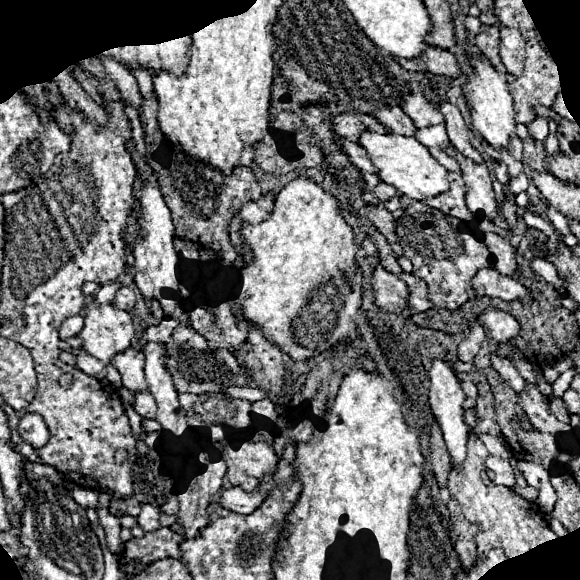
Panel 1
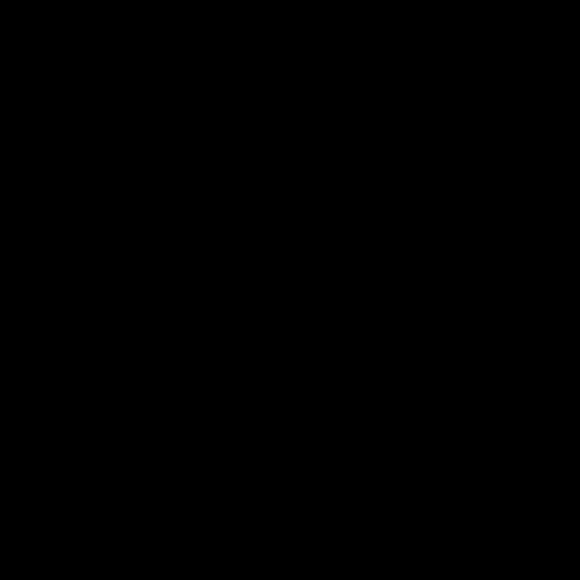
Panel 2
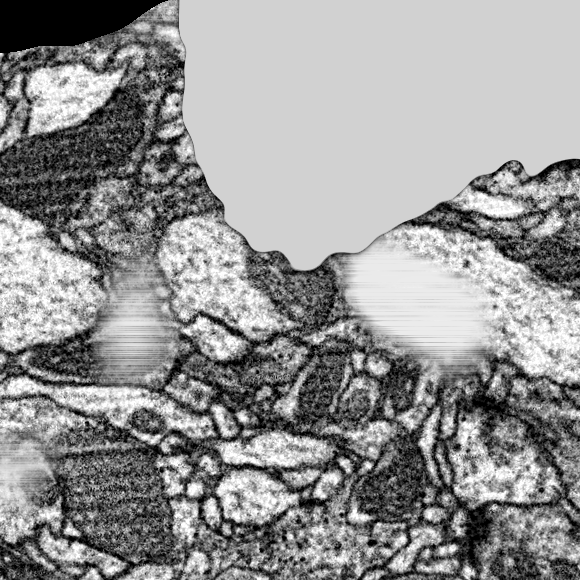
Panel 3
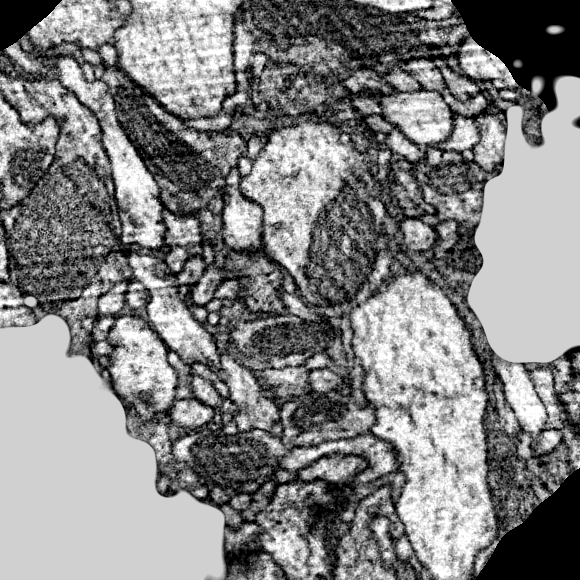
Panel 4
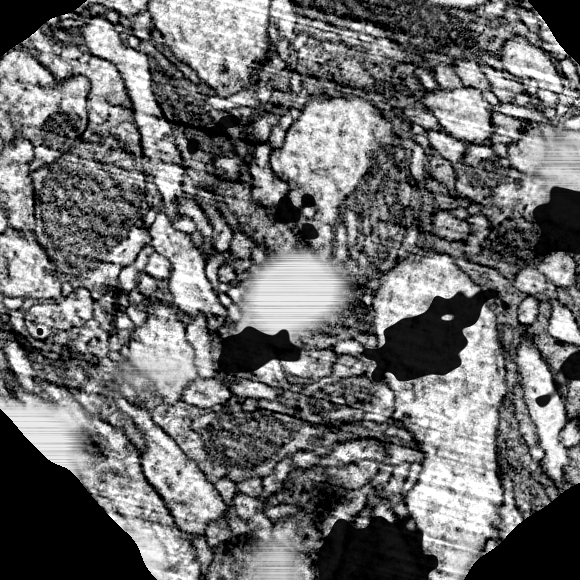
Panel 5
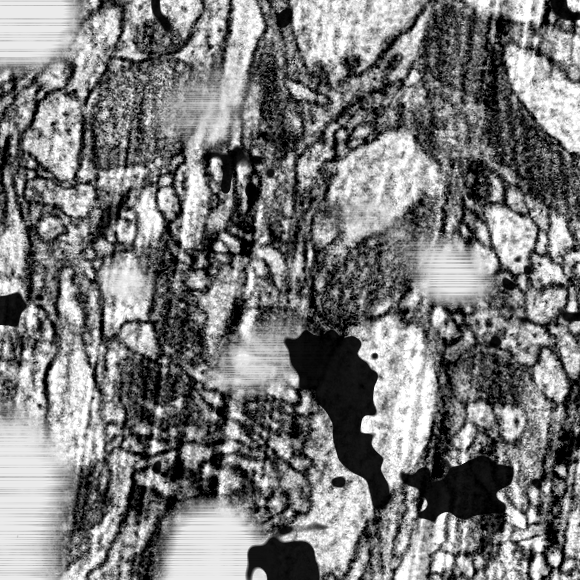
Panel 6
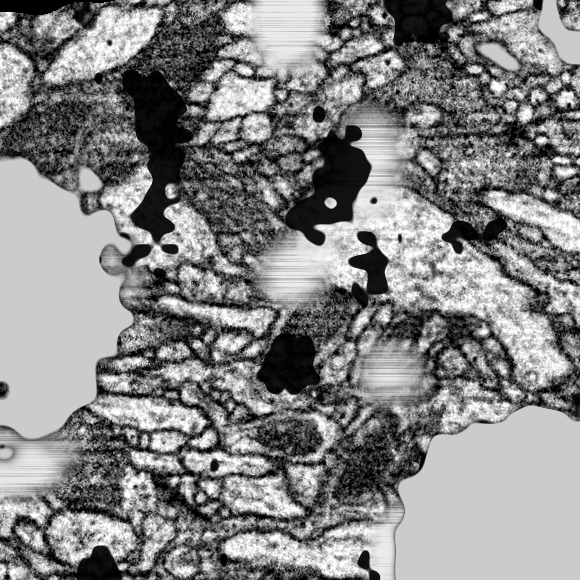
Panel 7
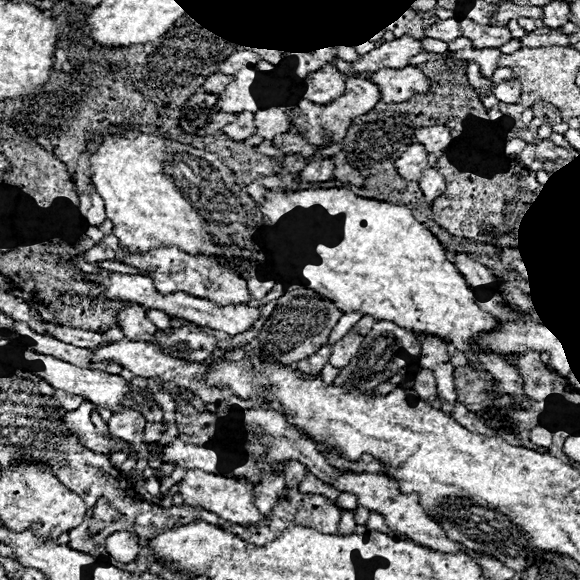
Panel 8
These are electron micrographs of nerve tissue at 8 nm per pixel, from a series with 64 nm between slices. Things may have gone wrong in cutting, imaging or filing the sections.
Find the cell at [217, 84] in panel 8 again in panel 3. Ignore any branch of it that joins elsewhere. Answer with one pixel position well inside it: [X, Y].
[165, 133]

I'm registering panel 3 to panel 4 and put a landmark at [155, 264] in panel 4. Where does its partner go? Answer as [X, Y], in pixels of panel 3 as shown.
[191, 431]

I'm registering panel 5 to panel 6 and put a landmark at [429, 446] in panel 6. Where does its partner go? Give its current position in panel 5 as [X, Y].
[507, 338]

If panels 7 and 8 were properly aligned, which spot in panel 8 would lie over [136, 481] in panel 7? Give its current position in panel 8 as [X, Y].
[91, 460]

